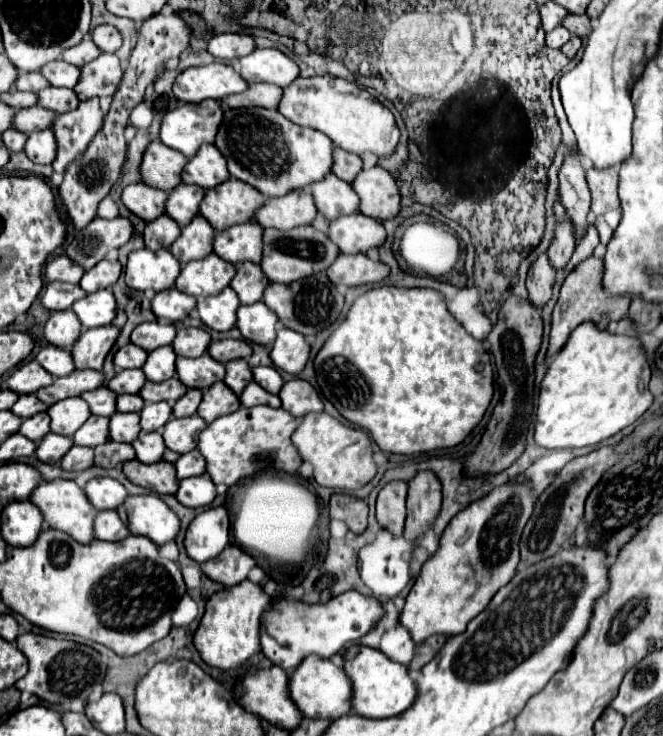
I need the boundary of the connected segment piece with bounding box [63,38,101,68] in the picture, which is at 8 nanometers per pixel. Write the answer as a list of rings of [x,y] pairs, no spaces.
[[[87,38],[87,40],[83,40],[81,44],[77,44],[77,46],[69,48],[69,50],[65,50],[65,52],[63,52],[63,60],[81,68],[83,64],[95,60],[95,56],[99,56],[99,54],[101,54],[101,52],[99,52],[99,48],[95,46],[95,42]]]

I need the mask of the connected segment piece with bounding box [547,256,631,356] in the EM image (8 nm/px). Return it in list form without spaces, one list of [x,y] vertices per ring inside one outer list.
[[[589,256],[587,260],[583,260],[563,282],[561,286],[561,296],[559,302],[553,310],[553,322],[551,322],[551,344],[549,344],[549,354],[553,356],[555,352],[559,352],[569,334],[583,322],[595,322],[599,328],[603,330],[615,330],[617,322],[627,314],[631,300],[627,300],[627,296],[611,296],[609,292],[603,292],[603,260]]]

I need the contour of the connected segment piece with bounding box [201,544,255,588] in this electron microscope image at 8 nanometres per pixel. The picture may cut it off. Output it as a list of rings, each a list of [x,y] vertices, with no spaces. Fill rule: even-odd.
[[[231,544],[215,560],[203,562],[201,570],[207,578],[229,588],[243,582],[253,566],[255,566],[255,560],[249,554],[245,554],[239,546]]]

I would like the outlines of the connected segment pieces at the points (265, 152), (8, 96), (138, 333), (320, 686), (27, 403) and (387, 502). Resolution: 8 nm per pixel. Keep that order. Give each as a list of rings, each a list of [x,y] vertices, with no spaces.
[[[235,108],[227,110],[217,132],[215,146],[225,156],[233,178],[257,188],[263,196],[275,198],[295,188],[309,188],[331,174],[333,140],[313,128],[303,128],[287,120],[277,110]]]
[[[9,90],[1,96],[1,100],[13,108],[29,108],[37,104],[37,94],[33,92],[19,92],[19,90]]]
[[[147,322],[147,324],[141,324],[133,330],[131,342],[137,344],[139,348],[151,352],[155,348],[169,346],[173,342],[175,334],[177,334],[177,330],[169,322]]]
[[[307,656],[303,664],[299,664],[289,678],[289,698],[295,702],[299,712],[307,718],[337,720],[339,716],[351,710],[351,682],[347,680],[343,668],[335,666],[331,660]]]
[[[23,394],[23,396],[19,396],[19,400],[15,402],[15,406],[11,410],[13,410],[13,414],[17,414],[17,416],[21,416],[25,420],[25,418],[31,418],[31,416],[35,416],[39,412],[47,412],[49,406],[43,404],[37,398],[37,394]]]
[[[389,482],[387,486],[381,488],[377,498],[377,522],[381,528],[391,532],[393,536],[403,534],[405,498],[407,498],[405,482]]]

